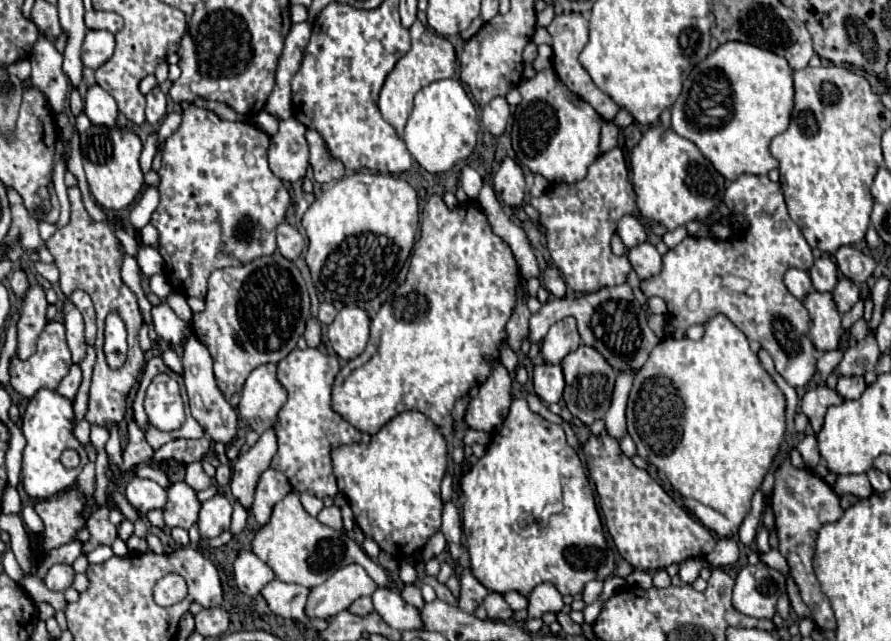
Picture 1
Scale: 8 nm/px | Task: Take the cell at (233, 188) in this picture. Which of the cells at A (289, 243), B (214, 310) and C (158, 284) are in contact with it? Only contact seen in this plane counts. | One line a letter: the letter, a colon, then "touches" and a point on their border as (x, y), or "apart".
A: touches (276, 234)
B: touches (234, 265)
C: touches (168, 280)

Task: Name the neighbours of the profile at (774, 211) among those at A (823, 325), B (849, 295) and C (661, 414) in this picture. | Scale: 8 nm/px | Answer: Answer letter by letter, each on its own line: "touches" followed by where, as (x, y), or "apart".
A: touches (808, 326)
B: apart
C: touches (733, 324)

